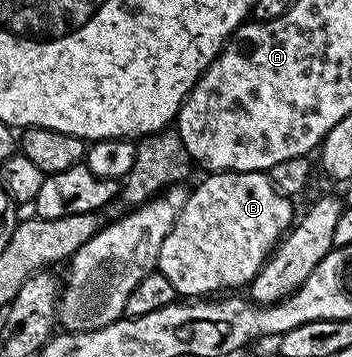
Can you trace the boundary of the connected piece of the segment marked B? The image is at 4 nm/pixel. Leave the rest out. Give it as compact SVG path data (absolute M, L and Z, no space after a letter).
M224 170L206 177L196 190L188 193L159 253L158 273L173 284L176 295L187 300L215 296L218 290L231 292L234 286L250 284L296 217L292 199L281 196L264 171Z

